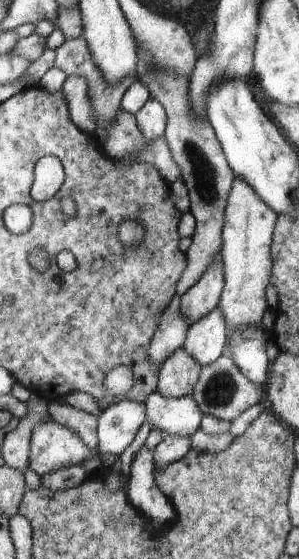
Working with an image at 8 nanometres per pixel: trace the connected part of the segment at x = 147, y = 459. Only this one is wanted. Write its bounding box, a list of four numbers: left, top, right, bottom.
[127,444,175,523]

